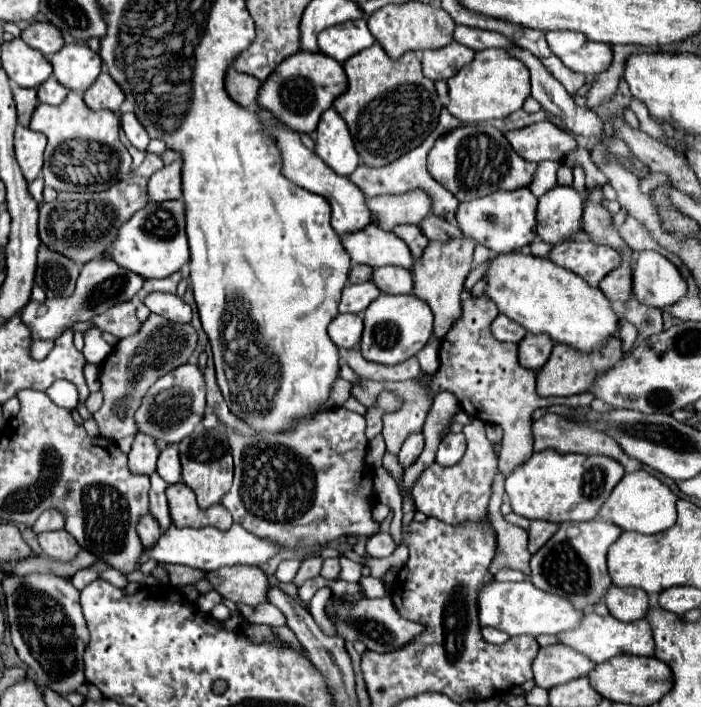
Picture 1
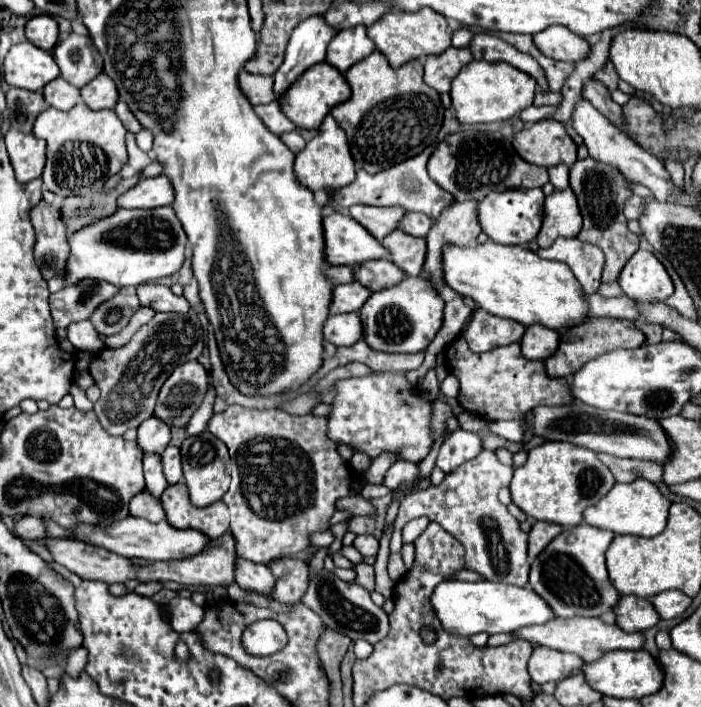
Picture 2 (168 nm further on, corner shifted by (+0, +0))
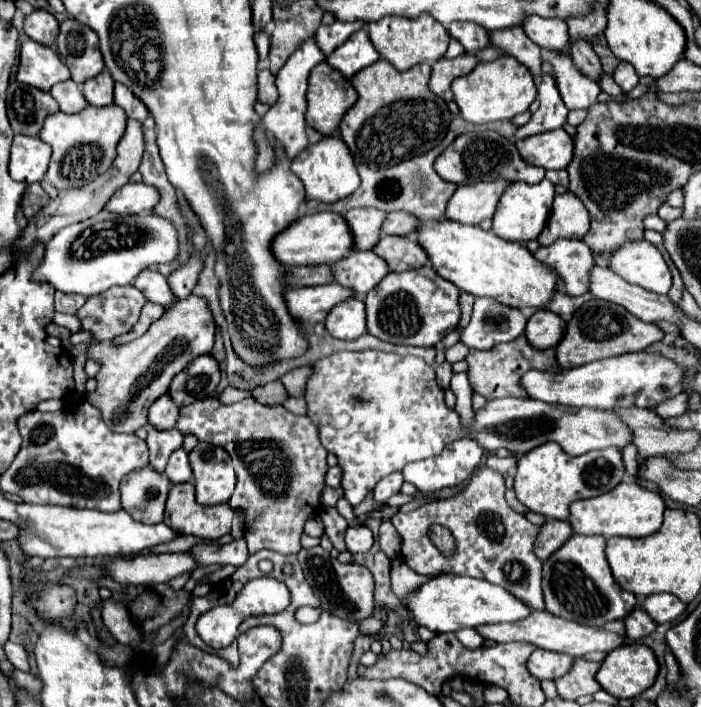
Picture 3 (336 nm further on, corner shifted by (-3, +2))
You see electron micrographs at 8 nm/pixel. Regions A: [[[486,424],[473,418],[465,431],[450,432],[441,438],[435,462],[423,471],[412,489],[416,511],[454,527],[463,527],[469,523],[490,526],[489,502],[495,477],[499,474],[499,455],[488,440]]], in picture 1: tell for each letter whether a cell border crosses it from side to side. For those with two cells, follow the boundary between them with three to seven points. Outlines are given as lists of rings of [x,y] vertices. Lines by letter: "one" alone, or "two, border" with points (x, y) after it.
A: two, border (465, 430), (466, 450), (461, 457), (454, 464), (446, 466), (434, 462)

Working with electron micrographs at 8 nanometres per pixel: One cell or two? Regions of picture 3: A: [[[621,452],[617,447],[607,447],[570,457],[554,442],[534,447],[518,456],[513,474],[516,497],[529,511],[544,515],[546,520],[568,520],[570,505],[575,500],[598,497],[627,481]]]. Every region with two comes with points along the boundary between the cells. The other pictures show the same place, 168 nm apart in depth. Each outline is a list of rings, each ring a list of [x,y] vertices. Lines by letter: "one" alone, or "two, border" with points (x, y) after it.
A: one

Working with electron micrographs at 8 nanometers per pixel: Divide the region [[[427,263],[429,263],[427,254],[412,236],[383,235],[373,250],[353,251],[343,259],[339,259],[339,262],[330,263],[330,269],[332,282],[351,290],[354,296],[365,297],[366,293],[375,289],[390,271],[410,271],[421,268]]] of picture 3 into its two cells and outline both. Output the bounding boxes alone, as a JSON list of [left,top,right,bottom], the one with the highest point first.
[[373,236,427,272],[330,250,390,297]]

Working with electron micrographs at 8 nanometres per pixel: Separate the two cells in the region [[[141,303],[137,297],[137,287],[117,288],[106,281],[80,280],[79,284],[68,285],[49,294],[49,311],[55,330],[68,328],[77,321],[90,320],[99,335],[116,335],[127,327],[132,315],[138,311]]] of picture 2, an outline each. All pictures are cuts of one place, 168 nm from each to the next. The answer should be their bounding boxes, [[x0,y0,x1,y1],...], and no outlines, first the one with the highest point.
[[49,280,121,330],[90,287,141,335]]

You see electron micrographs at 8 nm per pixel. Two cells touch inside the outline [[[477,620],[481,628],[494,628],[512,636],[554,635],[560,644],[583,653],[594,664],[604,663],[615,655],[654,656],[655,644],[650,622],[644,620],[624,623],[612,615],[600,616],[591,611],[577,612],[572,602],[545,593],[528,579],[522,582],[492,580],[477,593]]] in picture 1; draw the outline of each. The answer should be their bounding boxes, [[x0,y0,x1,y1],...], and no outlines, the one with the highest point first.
[[477,579,584,636],[555,611,655,664]]

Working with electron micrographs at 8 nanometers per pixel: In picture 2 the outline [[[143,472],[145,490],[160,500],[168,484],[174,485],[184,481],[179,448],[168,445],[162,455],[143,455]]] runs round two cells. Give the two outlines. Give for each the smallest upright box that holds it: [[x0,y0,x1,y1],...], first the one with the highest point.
[[161,446,184,485],[143,455,168,500]]

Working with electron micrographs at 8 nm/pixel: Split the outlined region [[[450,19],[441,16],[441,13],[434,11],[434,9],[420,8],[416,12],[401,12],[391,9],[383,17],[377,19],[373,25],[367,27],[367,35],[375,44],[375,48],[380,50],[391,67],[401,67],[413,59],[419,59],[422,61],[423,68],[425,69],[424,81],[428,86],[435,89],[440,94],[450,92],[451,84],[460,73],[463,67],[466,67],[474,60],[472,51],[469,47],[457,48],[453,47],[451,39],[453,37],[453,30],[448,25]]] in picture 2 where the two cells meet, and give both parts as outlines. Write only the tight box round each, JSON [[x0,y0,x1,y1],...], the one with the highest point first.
[[367,8,453,67],[422,46,474,94]]

